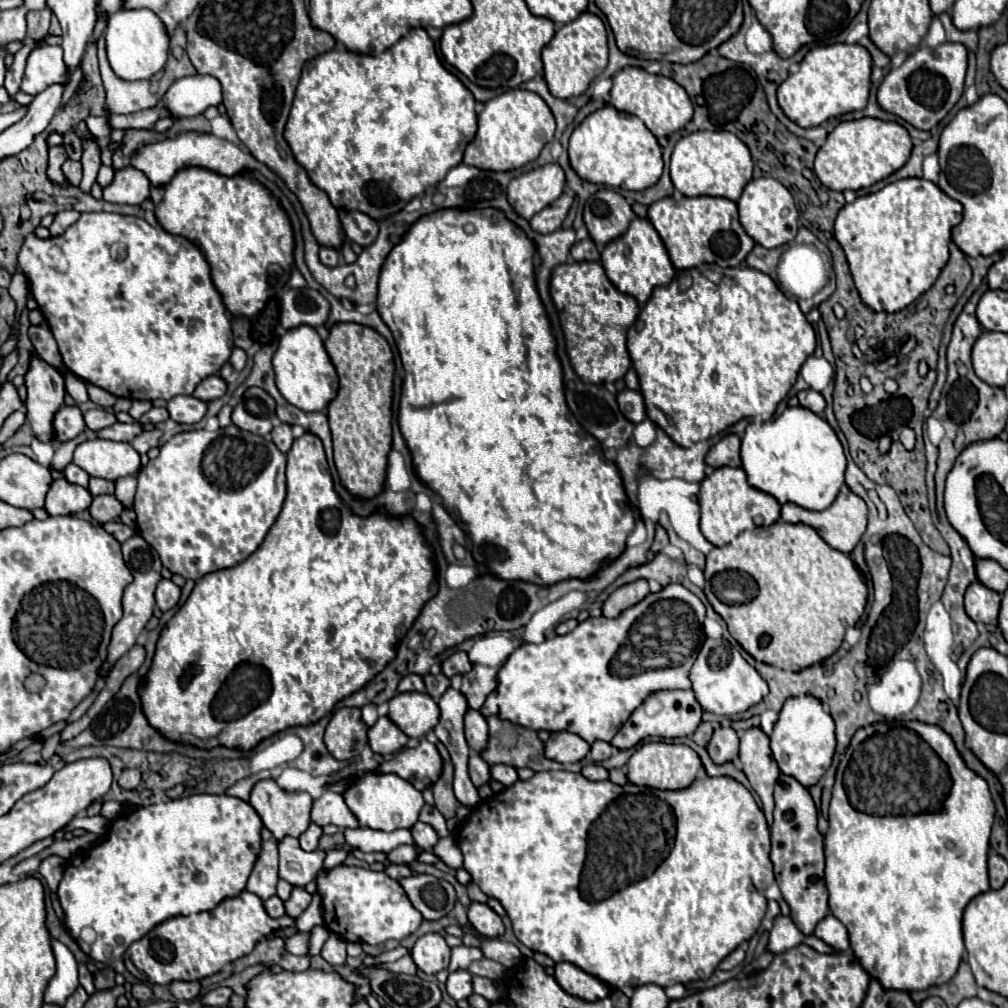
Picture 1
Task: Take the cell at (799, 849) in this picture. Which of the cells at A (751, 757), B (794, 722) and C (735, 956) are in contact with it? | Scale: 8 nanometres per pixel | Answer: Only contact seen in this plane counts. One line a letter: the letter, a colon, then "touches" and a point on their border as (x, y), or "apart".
A: touches (773, 799)
B: touches (796, 780)
C: apart

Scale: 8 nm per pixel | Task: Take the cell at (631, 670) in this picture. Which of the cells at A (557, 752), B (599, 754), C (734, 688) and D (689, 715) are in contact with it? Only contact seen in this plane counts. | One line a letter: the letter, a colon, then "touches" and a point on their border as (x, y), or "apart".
A: touches (572, 732)
B: touches (601, 740)
C: touches (693, 662)
D: touches (642, 702)

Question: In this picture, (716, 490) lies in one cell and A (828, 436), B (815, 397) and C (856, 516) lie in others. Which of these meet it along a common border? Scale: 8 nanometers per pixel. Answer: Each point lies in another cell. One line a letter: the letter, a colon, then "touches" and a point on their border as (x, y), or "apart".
A: touches (759, 488)
B: apart
C: touches (779, 513)

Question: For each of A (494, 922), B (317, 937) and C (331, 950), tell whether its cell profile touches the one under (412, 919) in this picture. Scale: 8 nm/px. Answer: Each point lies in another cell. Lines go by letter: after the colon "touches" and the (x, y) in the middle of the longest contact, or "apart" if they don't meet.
A: apart
B: touches (326, 927)
C: touches (338, 936)

